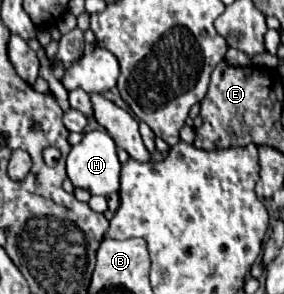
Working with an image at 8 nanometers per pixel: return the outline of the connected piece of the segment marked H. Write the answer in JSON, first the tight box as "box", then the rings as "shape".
{"box":[67,130,121,196],"shape":[[[103,130],[85,132],[83,140],[77,146],[73,146],[67,156],[67,178],[73,182],[75,188],[89,190],[91,194],[107,196],[111,192],[119,192],[119,172],[121,172],[121,164],[117,158],[115,142]]]}

